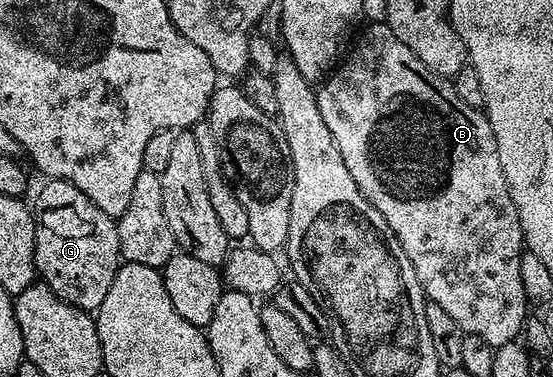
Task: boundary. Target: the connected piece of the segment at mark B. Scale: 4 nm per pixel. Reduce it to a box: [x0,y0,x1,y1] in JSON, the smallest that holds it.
[316,25,530,348]

